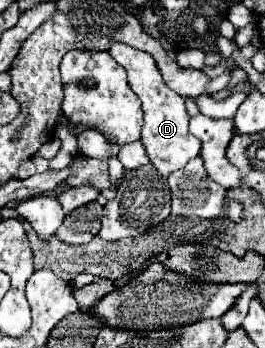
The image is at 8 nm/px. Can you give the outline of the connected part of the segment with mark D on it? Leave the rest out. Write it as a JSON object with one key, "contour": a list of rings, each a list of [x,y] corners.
{"contour":[[[116,43],[116,45],[112,45],[110,55],[126,69],[128,83],[130,83],[132,91],[138,95],[138,99],[142,101],[142,111],[144,111],[142,143],[144,143],[144,149],[150,157],[150,163],[158,169],[160,175],[168,177],[172,171],[184,167],[190,159],[194,159],[200,153],[200,139],[196,139],[188,131],[190,115],[186,113],[184,99],[178,93],[172,93],[164,85],[160,71],[148,53],[138,51],[138,49],[124,45],[124,43]]]}

